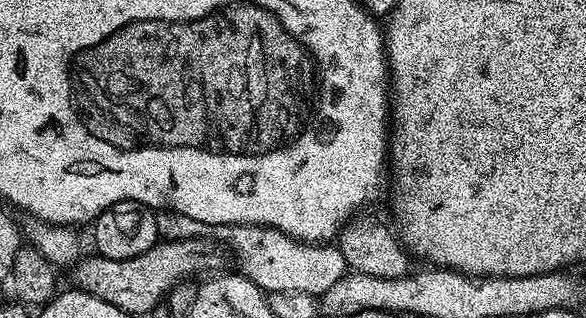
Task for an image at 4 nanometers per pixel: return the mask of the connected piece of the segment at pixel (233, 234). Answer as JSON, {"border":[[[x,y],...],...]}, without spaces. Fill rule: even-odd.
{"border":[[[219,224],[212,232],[214,241],[220,242],[226,249],[229,247],[237,255],[240,275],[247,277],[266,294],[299,291],[319,298],[331,286],[335,286],[339,278],[347,275],[343,254],[337,246],[314,246],[309,242],[294,240],[286,232],[267,228],[263,224]]]}

